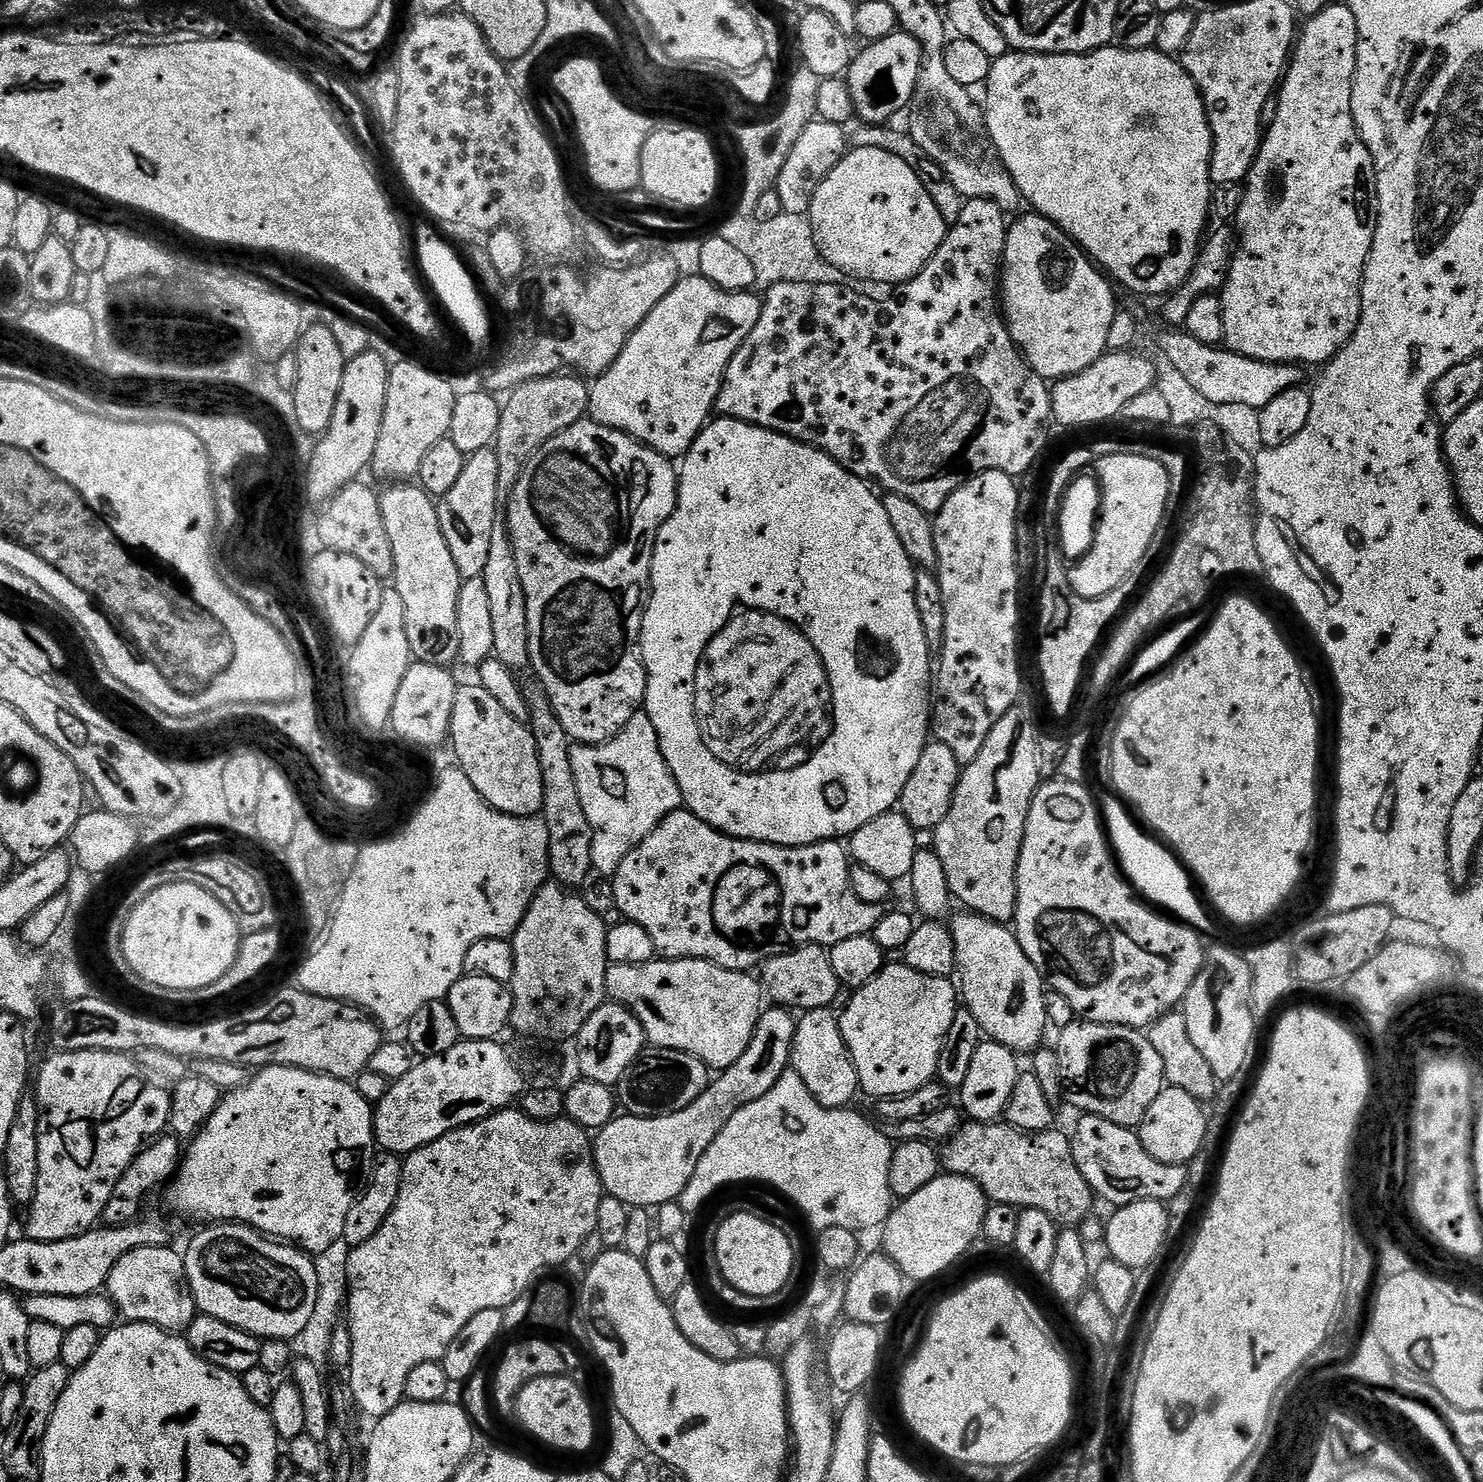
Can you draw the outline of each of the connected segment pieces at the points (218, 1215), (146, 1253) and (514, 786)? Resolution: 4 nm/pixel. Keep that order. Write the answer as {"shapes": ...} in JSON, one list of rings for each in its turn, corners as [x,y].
{"shapes":[[[[270,1064],[267,1068],[259,1069],[241,1088],[225,1091],[220,1097],[220,1104],[210,1114],[208,1121],[200,1131],[191,1137],[189,1146],[183,1153],[180,1167],[176,1175],[167,1185],[168,1204],[176,1212],[184,1216],[193,1216],[200,1222],[235,1222],[255,1228],[269,1238],[287,1242],[302,1252],[319,1254],[334,1245],[334,1242],[344,1239],[346,1230],[346,1214],[350,1214],[350,1206],[354,1206],[356,1197],[369,1175],[378,1152],[376,1135],[374,1134],[374,1108],[362,1094],[358,1094],[355,1083],[326,1076],[322,1072],[307,1072],[301,1068],[278,1066]]],[[[165,1246],[163,1248],[139,1248],[138,1250],[130,1250],[130,1254],[122,1254],[122,1258],[118,1258],[118,1262],[114,1266],[114,1270],[110,1270],[110,1278],[106,1285],[106,1294],[116,1303],[116,1311],[125,1321],[134,1324],[153,1324],[159,1328],[164,1328],[167,1332],[183,1333],[189,1326],[192,1325],[192,1319],[198,1315],[198,1309],[192,1291],[188,1285],[188,1275],[184,1269],[184,1257],[179,1251],[175,1252],[175,1247]]],[[[478,682],[457,687],[448,735],[456,751],[455,763],[494,810],[511,816],[543,813],[542,766],[538,766],[531,727],[518,722]]]]}

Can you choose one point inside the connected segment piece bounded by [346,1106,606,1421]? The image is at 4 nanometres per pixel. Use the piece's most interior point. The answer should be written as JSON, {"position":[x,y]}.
{"position":[483,1211]}

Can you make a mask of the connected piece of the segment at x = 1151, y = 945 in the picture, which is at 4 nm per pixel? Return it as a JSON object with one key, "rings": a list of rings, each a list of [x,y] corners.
{"rings":[[[1053,778],[1041,783],[1040,788],[1034,794],[1030,814],[1026,818],[1026,834],[1018,858],[1016,884],[1020,887],[1020,902],[1018,905],[1018,923],[1015,925],[1014,931],[1026,958],[1030,958],[1030,962],[1034,962],[1037,970],[1046,977],[1047,987],[1051,991],[1062,994],[1066,998],[1066,1002],[1070,1002],[1070,1006],[1074,1006],[1077,1017],[1090,1022],[1106,1022],[1107,1024],[1130,1026],[1144,1030],[1151,1026],[1158,1017],[1164,1016],[1177,1006],[1183,1005],[1184,995],[1190,990],[1194,978],[1198,978],[1198,974],[1204,968],[1206,944],[1200,941],[1203,940],[1201,933],[1197,932],[1195,928],[1183,922],[1177,922],[1175,919],[1161,914],[1155,907],[1145,903],[1136,889],[1125,879],[1117,861],[1114,859],[1109,837],[1102,827],[1101,809],[1098,804],[1092,801],[1091,794],[1084,787],[1083,783]]]}

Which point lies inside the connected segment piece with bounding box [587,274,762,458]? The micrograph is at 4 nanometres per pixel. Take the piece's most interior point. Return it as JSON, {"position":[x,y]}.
{"position":[660,390]}

